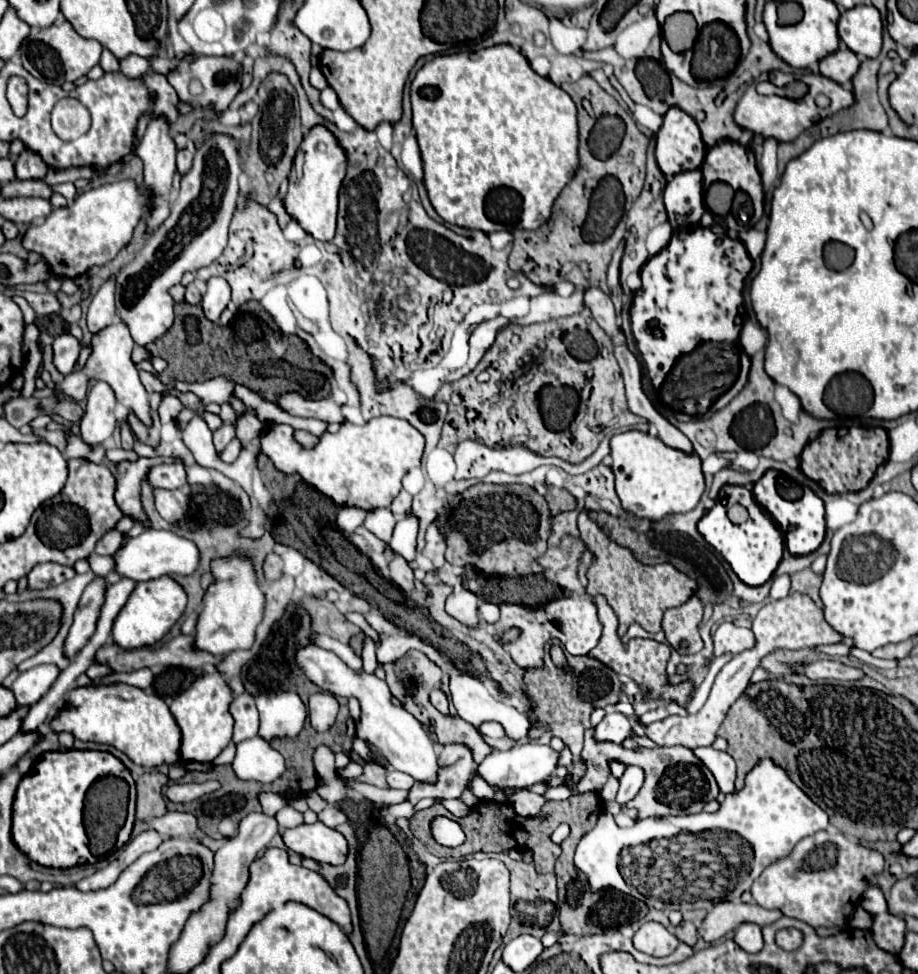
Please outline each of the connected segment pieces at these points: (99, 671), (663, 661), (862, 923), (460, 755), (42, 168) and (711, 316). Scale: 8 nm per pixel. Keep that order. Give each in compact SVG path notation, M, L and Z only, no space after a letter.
M95 662L95 664L87 670L87 676L89 676L91 680L99 680L101 676L109 676L109 674L113 674L113 670L111 670L107 664L99 664L99 662Z
M595 596L593 600L599 608L599 616L603 616L603 640L599 640L599 646L595 646L591 650L591 656L595 656L599 662L607 664L617 674L625 674L625 676L633 678L649 696L671 698L679 704L689 702L689 694L691 694L691 684L689 682L683 682L679 686L669 686L669 682L667 682L665 666L667 666L669 654L671 654L671 646L649 640L649 638L631 638L629 644L623 644L619 634L617 634L617 628L613 628L613 610L607 604L607 600L603 600L603 596Z
M861 906L855 908L851 920L849 920L851 928L861 928L861 930L869 930L871 928L871 914L865 912Z
M447 744L439 754L439 784L419 784L409 790L409 802L417 804L421 798L459 798L473 778L473 752L465 744Z
M23 150L15 162L17 180L41 180L45 178L49 166L43 164L41 156L35 156L31 150Z
M691 226L683 228L673 234L669 246L659 252L657 256L649 258L641 272L643 286L637 290L631 306L631 328L633 336L637 340L637 348L641 352L641 358L647 366L649 378L659 388L663 380L667 378L667 372L671 372L675 360L681 354L693 352L701 342L723 342L723 340L739 340L739 326L735 324L737 310L743 302L743 284L745 276L753 268L753 260L747 254L747 248L741 240L731 240L729 236L719 236L711 228L705 226Z

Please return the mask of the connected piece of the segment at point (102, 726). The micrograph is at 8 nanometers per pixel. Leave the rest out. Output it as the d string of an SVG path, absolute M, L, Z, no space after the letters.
M105 684L105 686L77 686L71 688L65 706L47 720L53 732L69 732L75 740L109 744L127 754L135 764L155 768L161 764L181 764L179 744L181 732L169 712L169 706L157 693L147 694L141 688L129 684Z

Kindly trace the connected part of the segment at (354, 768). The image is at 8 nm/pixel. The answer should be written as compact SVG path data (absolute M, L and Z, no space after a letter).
M349 762L345 768L337 770L337 776L349 778L349 780L357 780L361 774L363 774L363 768L359 764L355 764L355 762Z

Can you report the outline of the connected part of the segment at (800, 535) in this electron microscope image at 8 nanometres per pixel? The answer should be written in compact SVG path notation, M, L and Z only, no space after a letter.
M767 470L753 486L753 494L759 500L759 504L771 514L771 518L781 526L781 530L785 532L785 542L787 542L787 550L793 556L803 556L809 554L813 550L817 550L825 538L825 508L823 508L823 500L811 490L805 488L803 496L799 500L787 500L781 496L779 492L779 478L781 472L777 470Z

